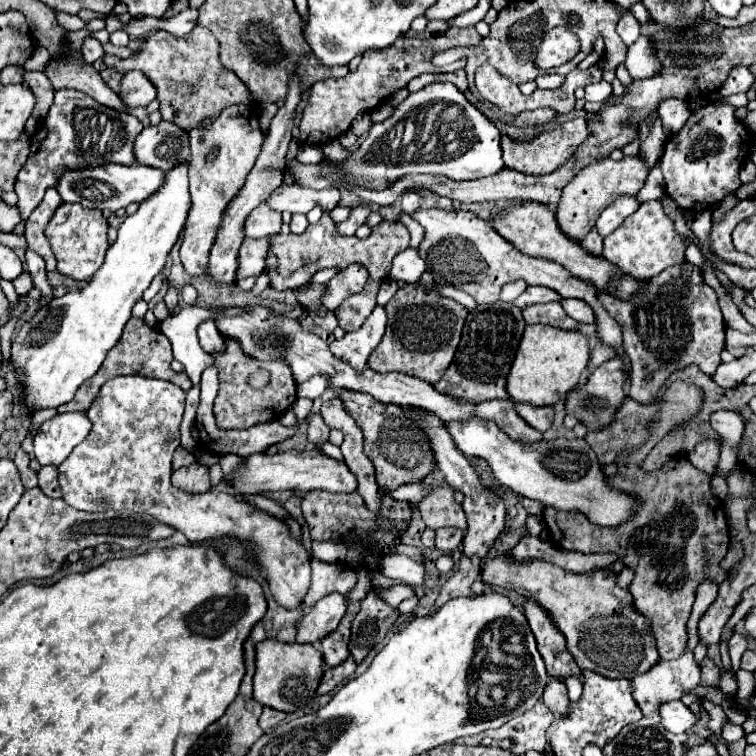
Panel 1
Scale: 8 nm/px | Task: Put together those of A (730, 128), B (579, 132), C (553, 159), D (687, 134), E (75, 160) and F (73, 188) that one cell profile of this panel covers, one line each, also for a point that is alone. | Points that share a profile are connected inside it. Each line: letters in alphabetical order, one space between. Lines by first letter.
A D
B C
E
F

